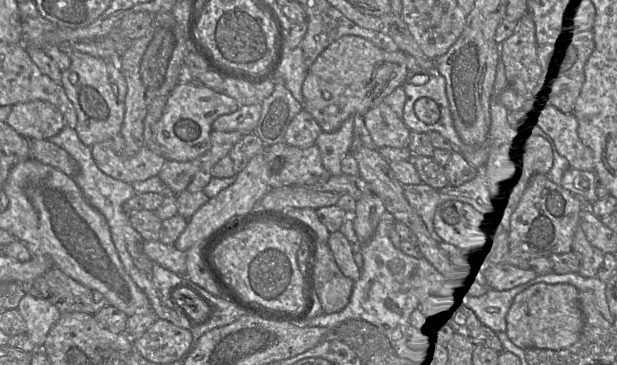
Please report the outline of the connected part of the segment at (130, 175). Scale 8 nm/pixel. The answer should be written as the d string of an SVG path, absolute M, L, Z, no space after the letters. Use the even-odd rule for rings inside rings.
M114 138L95 143L92 155L97 166L107 175L129 183L144 181L160 173L167 159L147 146L126 157L114 149Z

